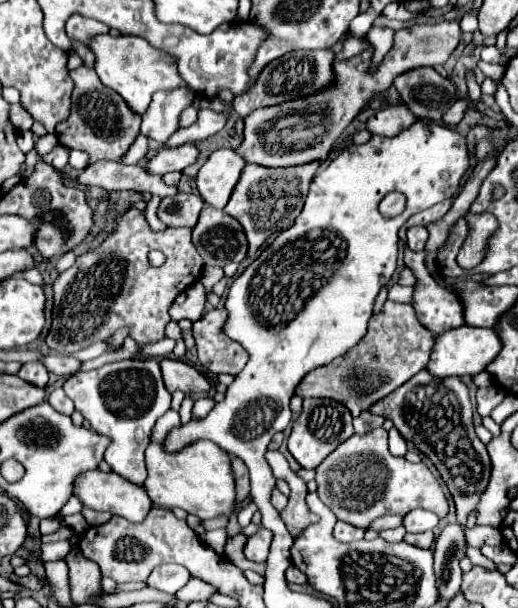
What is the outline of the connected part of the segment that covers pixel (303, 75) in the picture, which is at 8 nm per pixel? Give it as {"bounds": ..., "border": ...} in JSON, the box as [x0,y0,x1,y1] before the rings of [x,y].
{"bounds":[233,49,333,117],"border":[[[331,49],[293,51],[289,55],[283,55],[281,59],[275,59],[273,63],[269,63],[269,67],[265,67],[265,71],[261,73],[261,79],[257,81],[257,87],[253,87],[253,91],[249,91],[245,95],[239,95],[235,99],[233,109],[241,117],[247,117],[253,109],[267,107],[267,105],[277,105],[277,103],[295,99],[297,95],[311,95],[313,91],[319,91],[321,87],[331,83],[331,77],[333,77],[331,65],[333,65],[333,51]]]}

